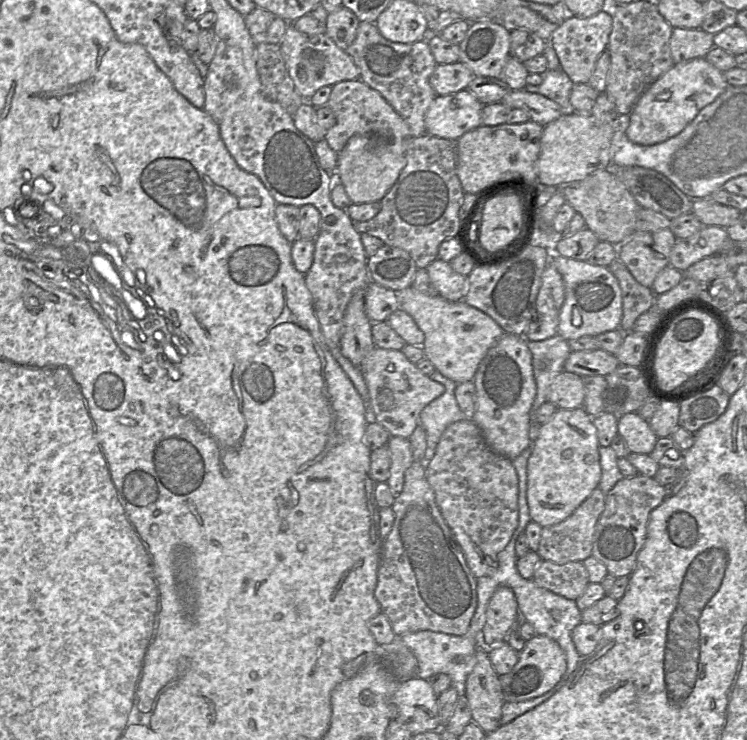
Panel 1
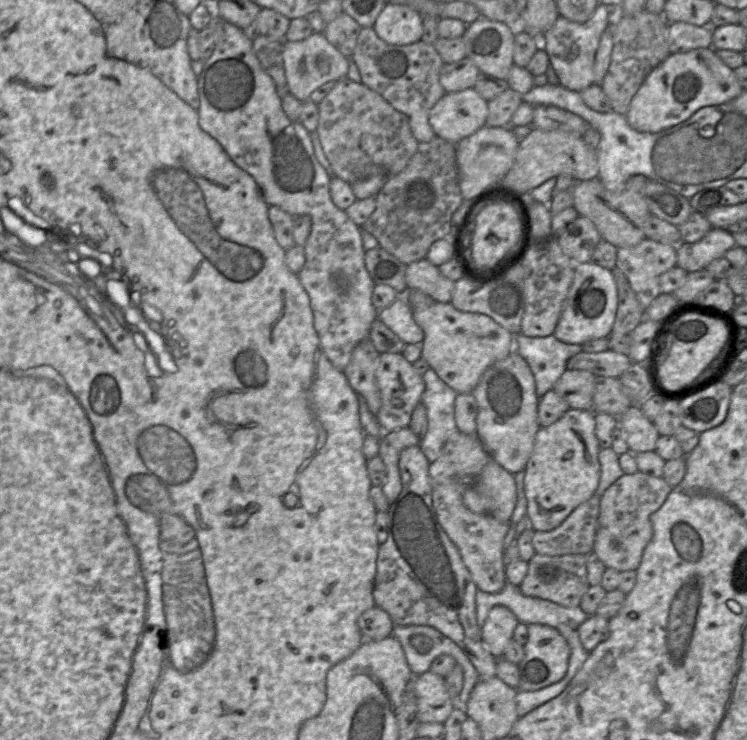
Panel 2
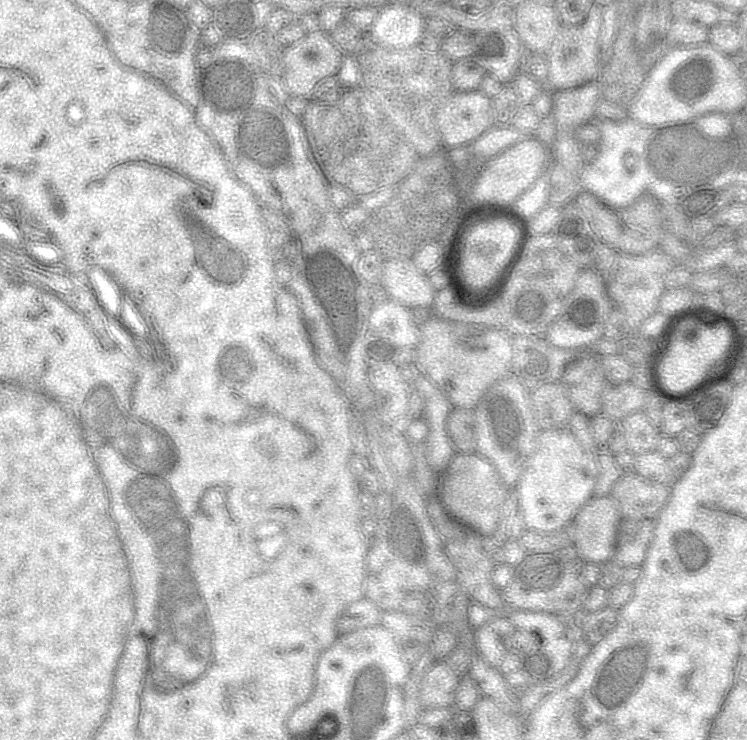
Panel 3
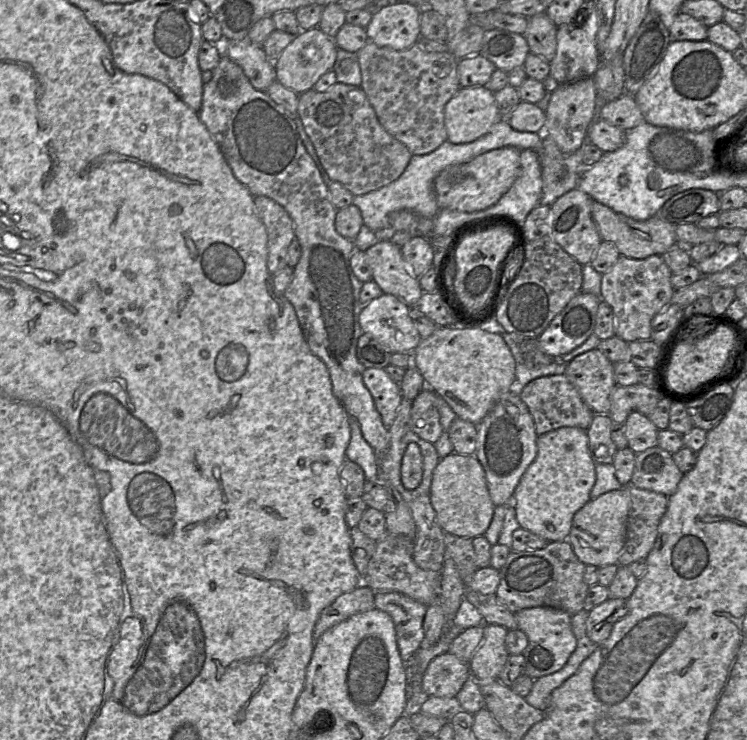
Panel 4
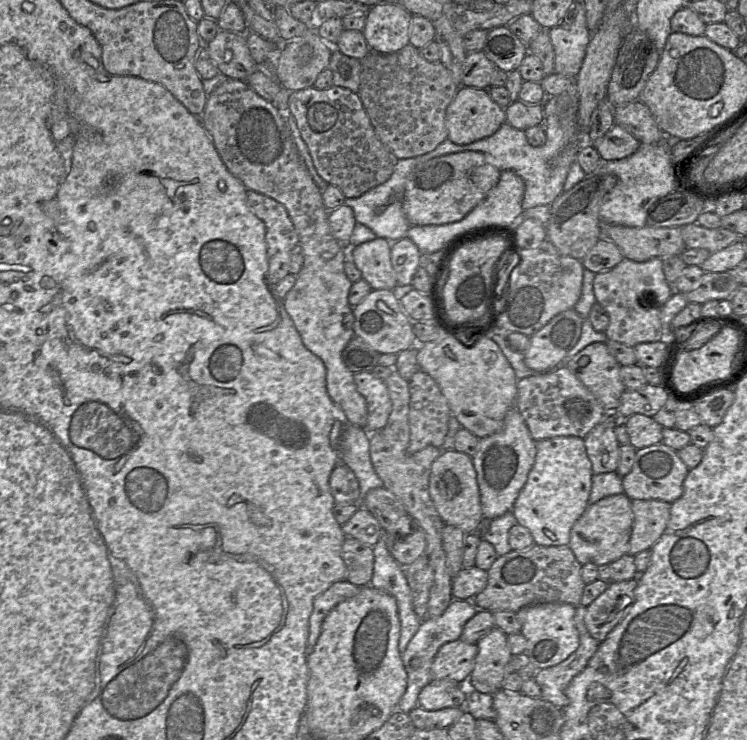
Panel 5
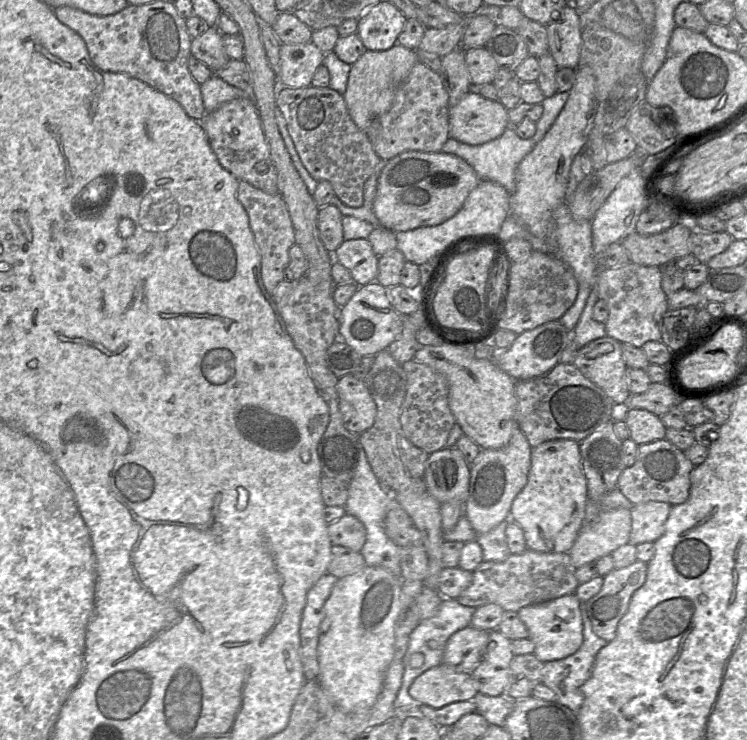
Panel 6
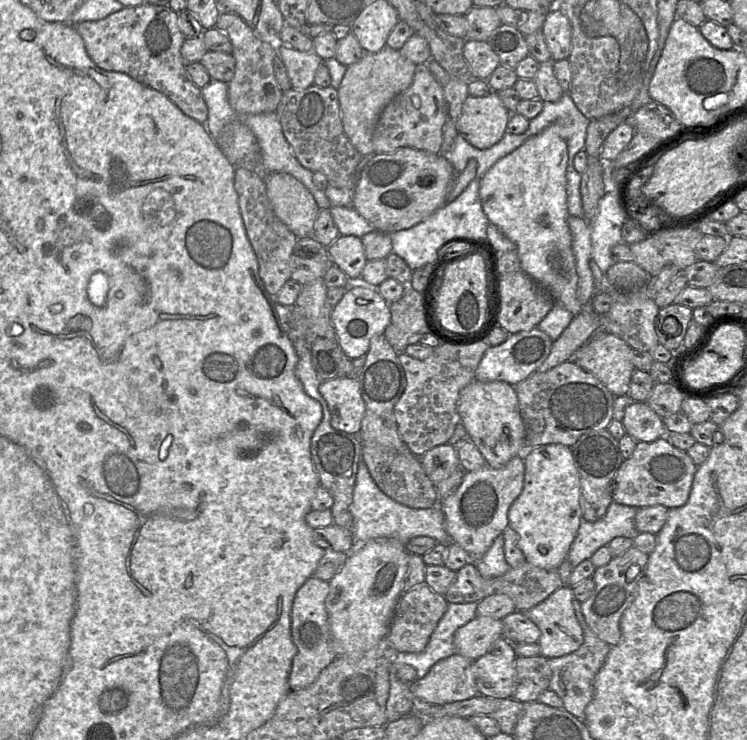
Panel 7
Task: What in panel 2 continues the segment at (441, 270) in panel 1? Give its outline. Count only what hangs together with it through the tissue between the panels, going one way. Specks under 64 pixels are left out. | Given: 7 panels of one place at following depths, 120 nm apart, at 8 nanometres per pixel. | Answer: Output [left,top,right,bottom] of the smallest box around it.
[405,259,454,303]

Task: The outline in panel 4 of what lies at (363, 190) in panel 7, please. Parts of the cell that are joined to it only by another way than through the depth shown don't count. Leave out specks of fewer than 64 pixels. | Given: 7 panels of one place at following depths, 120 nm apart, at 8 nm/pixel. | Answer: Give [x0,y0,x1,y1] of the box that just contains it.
[433,147,521,213]

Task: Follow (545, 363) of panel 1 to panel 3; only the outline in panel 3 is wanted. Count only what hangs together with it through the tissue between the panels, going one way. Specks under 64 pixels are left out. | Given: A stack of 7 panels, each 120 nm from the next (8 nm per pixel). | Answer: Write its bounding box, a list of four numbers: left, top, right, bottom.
[528,338,588,393]

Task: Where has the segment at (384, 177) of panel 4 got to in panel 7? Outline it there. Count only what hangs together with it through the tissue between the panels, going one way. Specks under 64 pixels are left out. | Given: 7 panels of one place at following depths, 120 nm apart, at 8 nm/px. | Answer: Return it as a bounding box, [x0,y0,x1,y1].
[276,85,362,191]

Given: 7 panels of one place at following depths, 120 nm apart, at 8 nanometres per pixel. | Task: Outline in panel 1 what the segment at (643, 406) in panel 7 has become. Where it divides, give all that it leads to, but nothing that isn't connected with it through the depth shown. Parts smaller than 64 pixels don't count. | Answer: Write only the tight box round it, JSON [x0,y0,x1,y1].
[618,412,658,455]

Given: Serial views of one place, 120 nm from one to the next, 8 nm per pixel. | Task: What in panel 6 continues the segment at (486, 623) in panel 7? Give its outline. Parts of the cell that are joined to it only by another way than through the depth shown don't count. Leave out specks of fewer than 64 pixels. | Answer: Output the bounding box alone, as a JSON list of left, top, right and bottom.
[442,626,490,674]

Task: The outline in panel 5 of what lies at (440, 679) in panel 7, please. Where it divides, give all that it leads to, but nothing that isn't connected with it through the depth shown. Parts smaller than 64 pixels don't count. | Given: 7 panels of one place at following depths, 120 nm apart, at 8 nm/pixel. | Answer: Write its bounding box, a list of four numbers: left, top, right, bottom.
[418,679,468,711]

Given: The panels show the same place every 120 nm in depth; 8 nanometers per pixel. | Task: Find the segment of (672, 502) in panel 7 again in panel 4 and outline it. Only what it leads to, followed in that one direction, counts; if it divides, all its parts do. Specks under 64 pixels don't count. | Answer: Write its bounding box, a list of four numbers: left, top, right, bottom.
[630,446,683,496]

